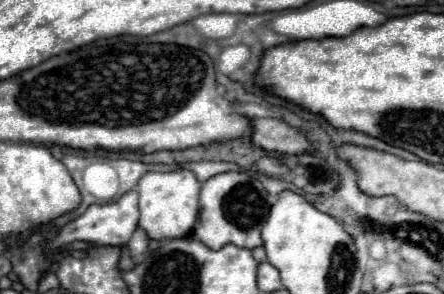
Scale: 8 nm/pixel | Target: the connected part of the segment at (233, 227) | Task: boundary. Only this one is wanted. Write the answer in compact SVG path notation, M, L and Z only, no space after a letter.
M225 172L209 178L201 186L199 194L199 218L193 228L193 234L199 242L203 242L211 250L219 250L227 244L235 244L239 248L259 248L261 240L261 224L267 222L269 216L269 194L263 184L255 178L249 178L243 172Z

